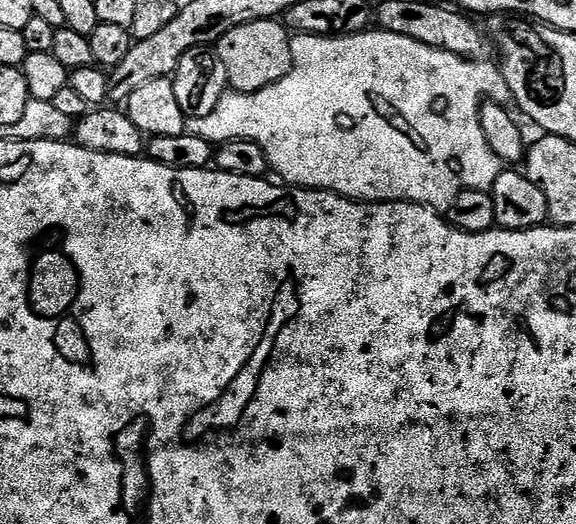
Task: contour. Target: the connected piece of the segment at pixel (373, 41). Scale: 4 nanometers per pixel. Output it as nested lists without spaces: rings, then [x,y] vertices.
[[[369,28],[363,34],[346,34],[343,36],[325,36],[322,34],[297,33],[292,38],[292,67],[282,80],[262,88],[258,92],[238,94],[229,92],[218,100],[218,108],[205,118],[189,118],[186,122],[187,133],[203,136],[207,142],[219,144],[235,138],[254,140],[262,152],[266,152],[268,165],[275,177],[288,186],[299,186],[306,190],[331,190],[333,194],[341,194],[357,202],[417,202],[419,206],[431,206],[437,212],[447,211],[452,205],[454,196],[459,190],[491,191],[494,180],[498,180],[502,163],[498,156],[486,144],[486,136],[482,136],[480,123],[480,107],[482,100],[489,96],[508,94],[508,85],[499,65],[488,63],[488,60],[469,60],[454,52],[446,52],[438,48],[430,48],[418,40],[410,40],[401,34],[386,32],[379,28]]]

